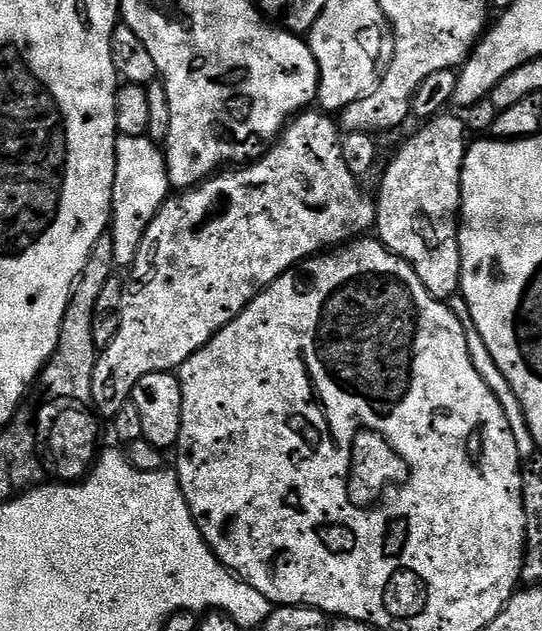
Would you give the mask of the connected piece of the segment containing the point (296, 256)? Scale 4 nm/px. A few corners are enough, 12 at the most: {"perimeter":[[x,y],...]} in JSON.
{"perimeter":[[304,111],[169,196],[92,407],[179,370],[287,269],[363,238],[373,194]]}

